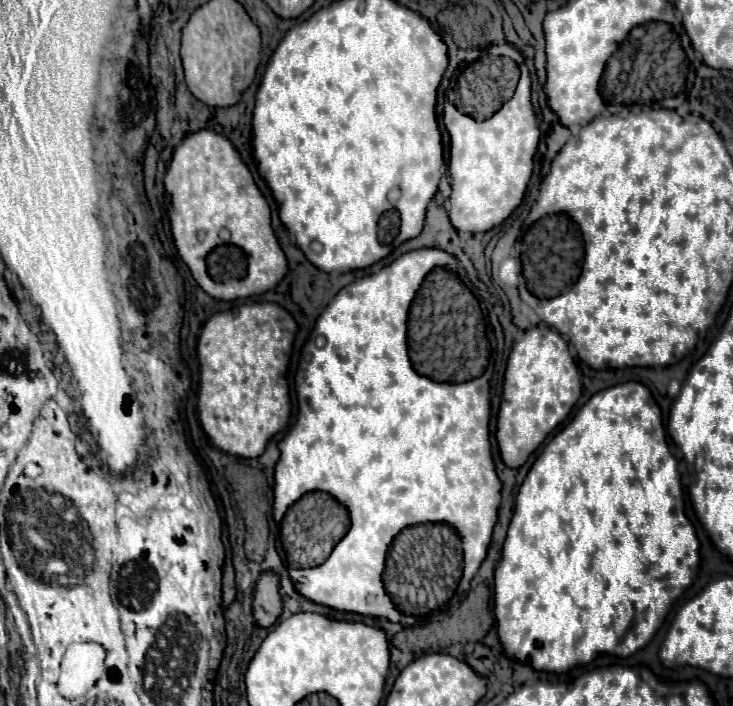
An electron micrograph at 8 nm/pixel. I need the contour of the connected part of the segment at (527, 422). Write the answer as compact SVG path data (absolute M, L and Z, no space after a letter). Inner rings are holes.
M534 326L514 344L506 376L504 400L498 412L496 440L506 466L518 468L544 442L544 438L570 414L582 394L578 366L570 356L566 340L550 326Z

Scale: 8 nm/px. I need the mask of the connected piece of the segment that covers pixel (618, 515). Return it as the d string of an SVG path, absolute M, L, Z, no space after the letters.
M626 382L596 392L580 410L578 414L566 424L544 448L544 452L532 464L526 480L520 486L514 516L508 528L508 536L502 548L502 560L494 572L494 616L498 636L502 640L504 650L514 656L516 660L532 664L536 670L546 672L566 672L574 666L588 664L596 658L598 652L610 652L620 656L630 656L642 646L650 642L654 632L662 626L670 604L678 598L678 588L688 588L694 578L694 570L698 566L698 536L696 528L686 518L684 508L684 494L680 484L678 462L672 456L666 440L666 432L662 426L660 406L656 404L652 392L640 382Z

